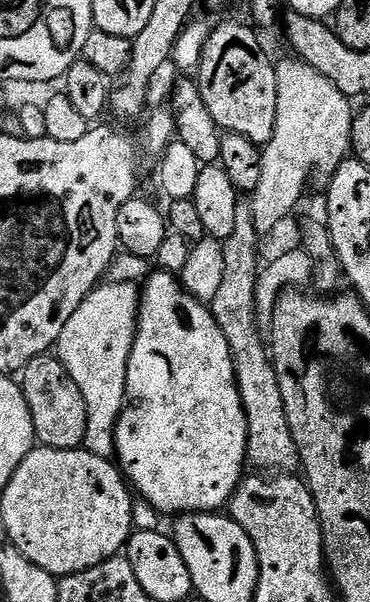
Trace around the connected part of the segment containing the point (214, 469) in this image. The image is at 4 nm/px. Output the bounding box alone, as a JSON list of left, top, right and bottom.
[115,271,248,515]

